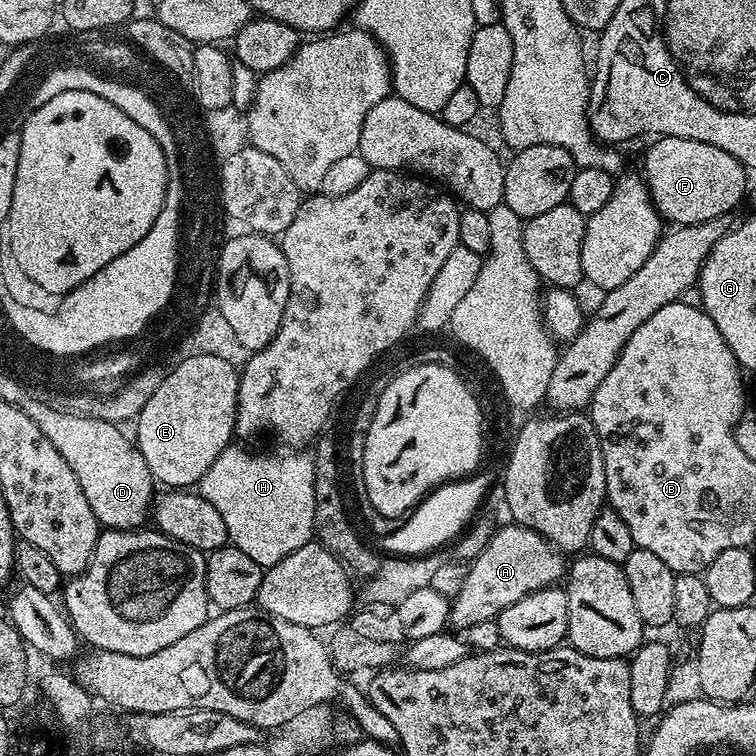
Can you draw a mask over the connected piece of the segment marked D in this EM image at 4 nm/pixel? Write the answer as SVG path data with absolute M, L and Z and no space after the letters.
M27 389L8 391L4 399L8 404L16 404L54 442L58 454L66 458L70 470L78 478L78 486L86 494L86 502L90 502L90 510L94 510L94 518L105 529L122 528L136 530L144 519L149 519L154 508L154 481L146 466L146 458L136 448L131 439L128 440L119 432L117 425L96 417L80 415L77 412L65 411L53 404L44 403L34 397Z

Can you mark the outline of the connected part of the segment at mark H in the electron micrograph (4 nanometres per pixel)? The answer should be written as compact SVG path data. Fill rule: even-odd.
M229 446L222 450L222 454L218 458L214 458L214 466L210 466L210 470L206 470L206 474L200 479L198 485L199 495L206 498L206 502L210 502L210 506L214 506L214 510L218 510L218 514L222 514L222 522L228 531L228 538L231 547L242 550L242 554L247 554L249 558L254 558L254 562L258 562L266 570L273 568L278 562L282 562L282 558L286 558L286 554L294 554L294 550L301 548L303 544L309 543L314 536L314 482L316 481L316 462L311 455L308 454L284 454L288 456L251 456L244 448L236 448L237 446Z

